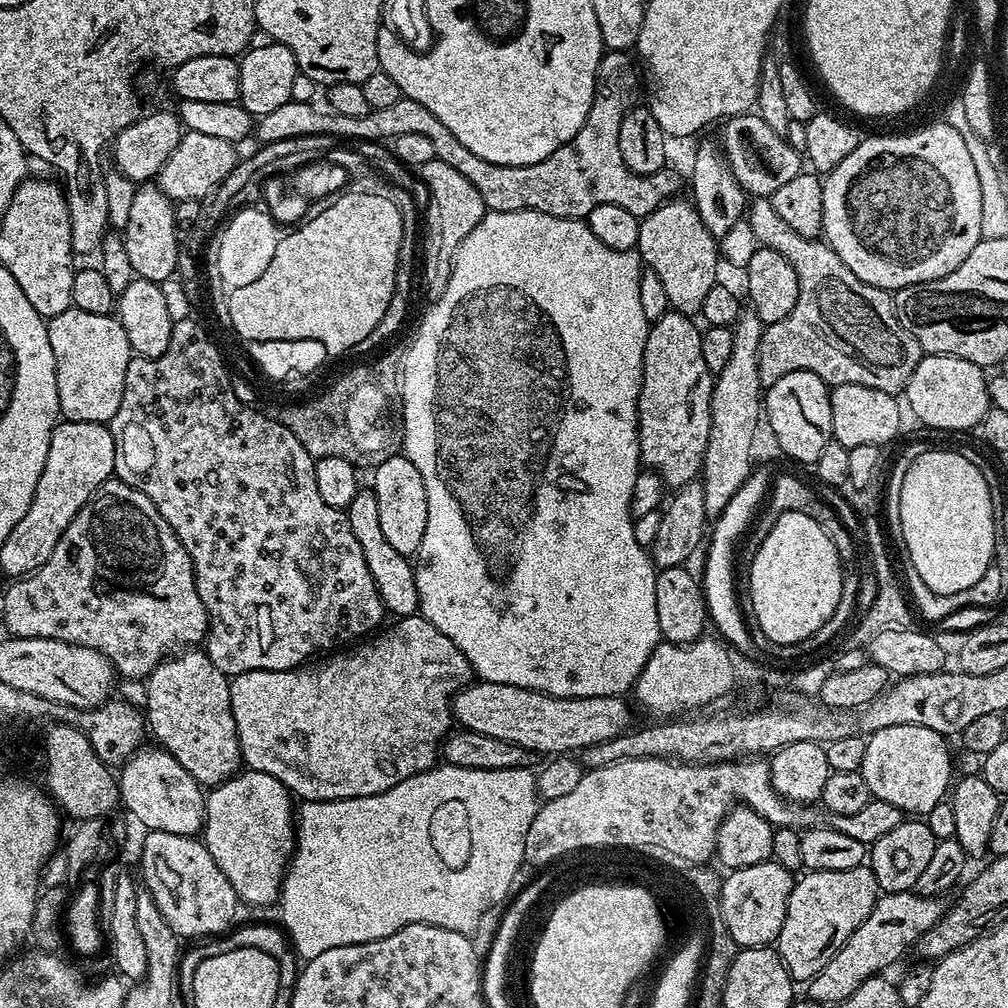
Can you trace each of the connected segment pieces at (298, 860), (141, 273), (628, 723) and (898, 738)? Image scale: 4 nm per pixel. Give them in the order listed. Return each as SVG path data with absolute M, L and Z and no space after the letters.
M441 763L437 767L419 772L398 782L398 786L394 786L382 794L355 796L345 800L303 801L294 816L296 851L292 853L292 858L288 862L288 871L285 872L284 882L280 885L278 901L281 920L279 923L294 949L295 955L301 961L307 962L318 958L318 954L326 954L326 950L334 950L334 946L350 946L351 944L381 940L402 930L402 926L407 924L429 924L430 926L442 926L446 930L472 934L472 931L479 926L480 919L495 904L503 905L509 899L510 893L513 891L512 883L515 882L520 867L525 867L526 864L524 858L526 834L530 830L530 822L534 822L534 814L538 807L538 793L535 779L508 780L513 776L513 770L470 770L462 766Z
M148 182L137 187L134 202L131 205L130 218L122 229L126 255L130 257L130 266L139 279L152 280L163 284L177 275L177 260L182 253L182 245L176 241L176 210L173 201L155 183Z
M480 680L452 697L452 715L461 729L514 742L533 754L576 754L633 727L632 712L624 699L623 695L548 696L522 686Z
M903 724L886 726L867 741L866 758L862 758L859 771L873 798L890 802L905 814L927 814L949 795L954 780L952 756L948 753L949 741L942 734L926 730L926 726Z

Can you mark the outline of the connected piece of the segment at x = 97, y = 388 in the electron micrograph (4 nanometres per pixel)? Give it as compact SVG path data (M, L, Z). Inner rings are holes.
M74 307L51 317L47 321L47 326L50 334L50 350L54 350L61 417L74 422L108 424L114 418L114 414L118 414L118 406L122 406L122 390L126 386L126 366L134 355L126 338L126 330L122 330L115 315L86 314L86 310Z

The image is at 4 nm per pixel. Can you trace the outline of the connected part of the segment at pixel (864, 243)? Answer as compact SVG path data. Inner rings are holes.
M947 122L928 124L917 132L906 133L905 136L865 135L859 146L847 158L842 158L842 162L838 162L838 166L834 166L832 172L823 177L822 183L824 185L822 190L823 239L832 247L834 254L838 254L838 258L842 258L842 262L846 262L846 266L850 266L850 270L854 270L854 274L858 274L858 278L862 278L862 282L870 286L895 290L942 278L958 270L958 266L966 262L970 250L974 250L974 246L978 246L981 239L982 189L978 186L978 173L974 170L974 161L970 158L969 151L966 150L966 142L962 142L962 134L958 134L955 126Z

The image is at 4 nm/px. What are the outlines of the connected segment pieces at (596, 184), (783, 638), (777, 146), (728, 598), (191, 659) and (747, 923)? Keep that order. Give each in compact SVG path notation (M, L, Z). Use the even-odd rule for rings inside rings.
M605 51L600 59L596 75L596 89L590 106L590 114L586 122L582 122L582 130L570 138L550 158L542 158L542 162L534 162L530 166L498 166L494 162L486 162L486 158L478 158L478 154L470 154L426 106L418 106L418 102L401 98L394 106L386 106L386 110L373 110L365 114L363 120L345 120L342 114L331 110L319 112L315 103L303 104L297 100L288 100L278 110L270 110L270 114L259 117L254 124L254 136L261 145L278 142L282 138L298 138L299 136L345 136L349 142L358 140L379 141L380 136L391 138L398 134L423 134L434 142L436 159L446 162L446 166L454 166L458 174L468 181L474 182L478 194L482 194L482 202L489 212L524 212L533 208L536 212L545 212L567 220L584 220L594 206L622 206L622 210L630 210L630 214L638 217L649 216L665 200L673 199L680 188L680 180L669 170L661 170L649 176L639 176L631 172L622 162L622 154L618 150L618 130L620 120L630 109L637 107L642 96L642 76L638 71L635 59L631 60L628 52Z
M787 512L778 516L774 528L766 534L765 541L754 556L753 565L750 566L750 597L753 598L754 614L763 634L772 642L780 644L800 643L810 638L834 614L838 606L839 596L842 594L845 569L834 542L826 538L826 530L801 512Z
M741 114L723 121L724 140L722 151L734 178L752 198L770 198L790 178L802 171L801 153L790 146L790 142L781 133L770 130L766 122L755 114Z
M760 466L753 467L746 482L742 482L742 486L738 486L738 494L734 494L734 498L730 498L730 502L726 502L726 510L718 513L710 528L710 543L707 545L707 548L709 547L708 561L704 564L702 587L704 596L708 599L708 614L711 623L714 628L716 624L717 630L721 632L719 635L737 653L740 653L743 648L752 648L752 644L748 644L748 636L744 636L744 624L740 624L740 616L736 616L736 604L739 602L736 594L736 554L744 533L752 527L769 495L773 479L774 472L771 472L770 469L760 468Z
M180 650L175 654L161 660L160 665L156 667L152 673L146 678L148 684L148 708L146 707L146 724L156 735L155 743L164 751L176 759L180 766L185 767L186 774L190 774L202 786L215 786L226 782L242 768L242 757L240 755L240 743L238 742L238 730L234 726L234 710L230 706L230 680L229 677L222 674L222 670L218 670L218 666L214 666L214 662L210 662L207 651L204 650Z
M763 860L760 864L733 868L720 881L720 907L719 919L726 922L726 930L730 938L734 938L737 949L741 948L767 948L775 945L780 937L782 922L786 922L786 906L790 902L790 894L794 883L794 874L777 864L775 860Z

